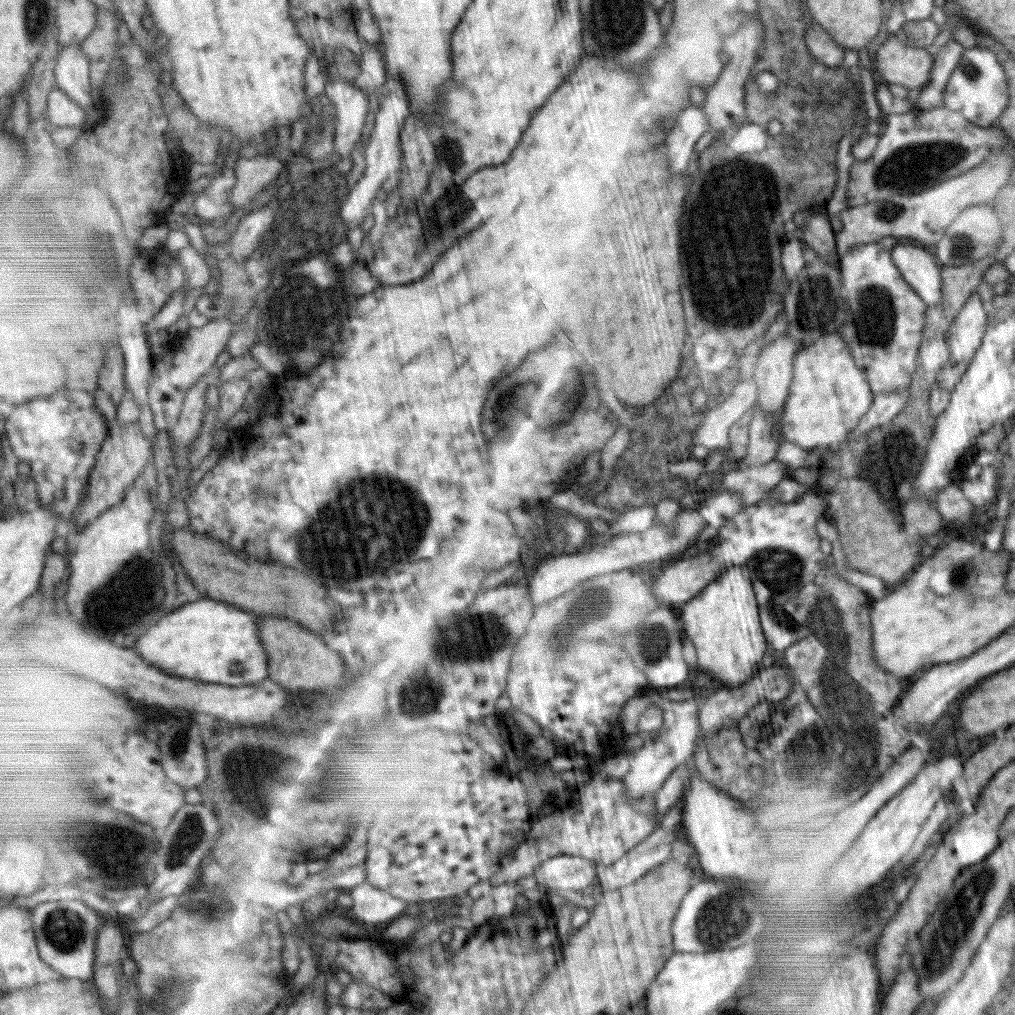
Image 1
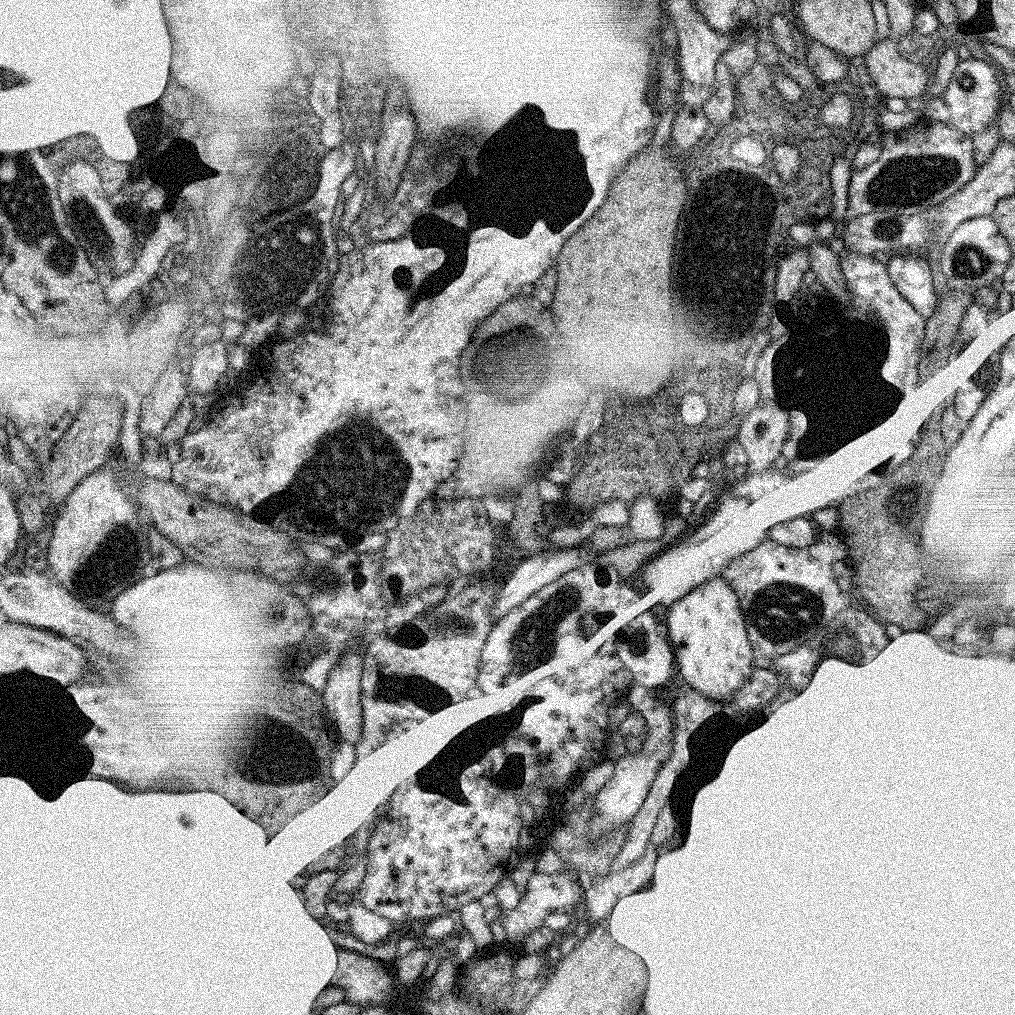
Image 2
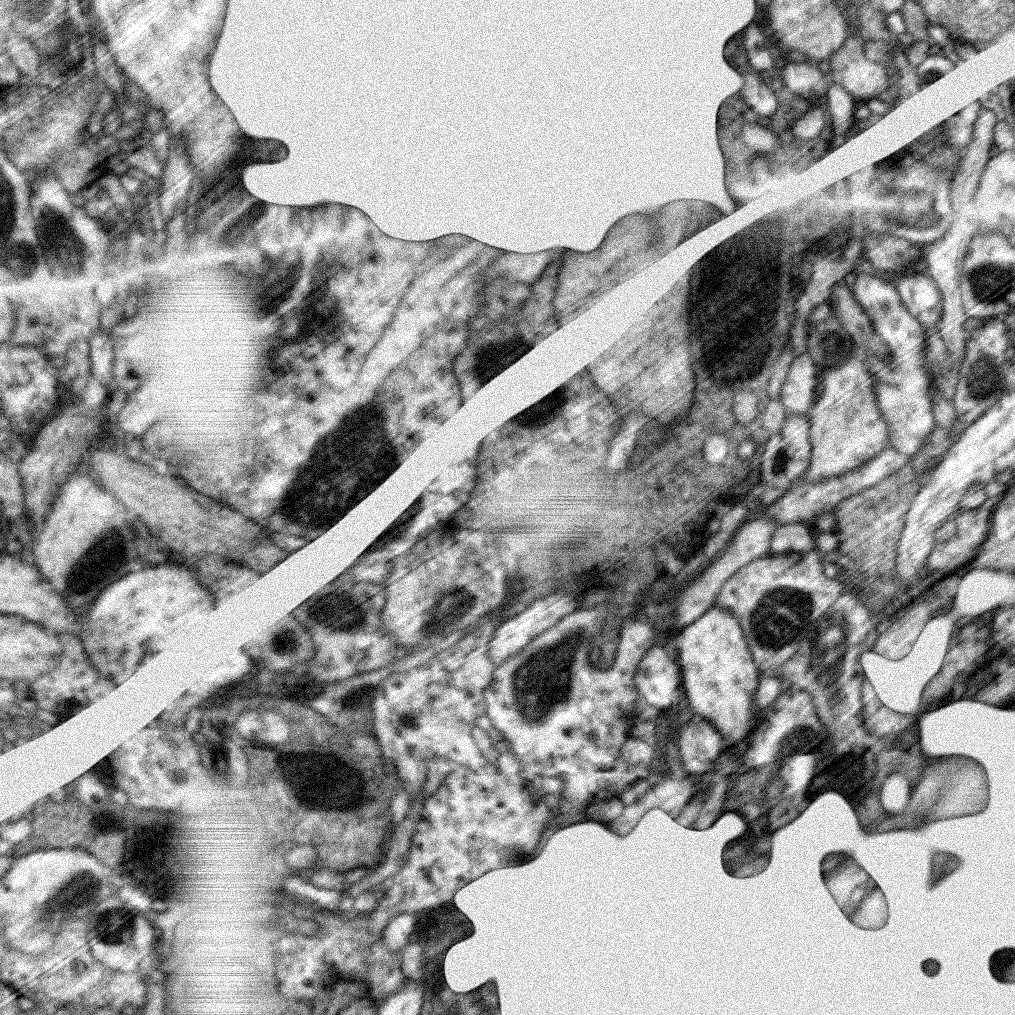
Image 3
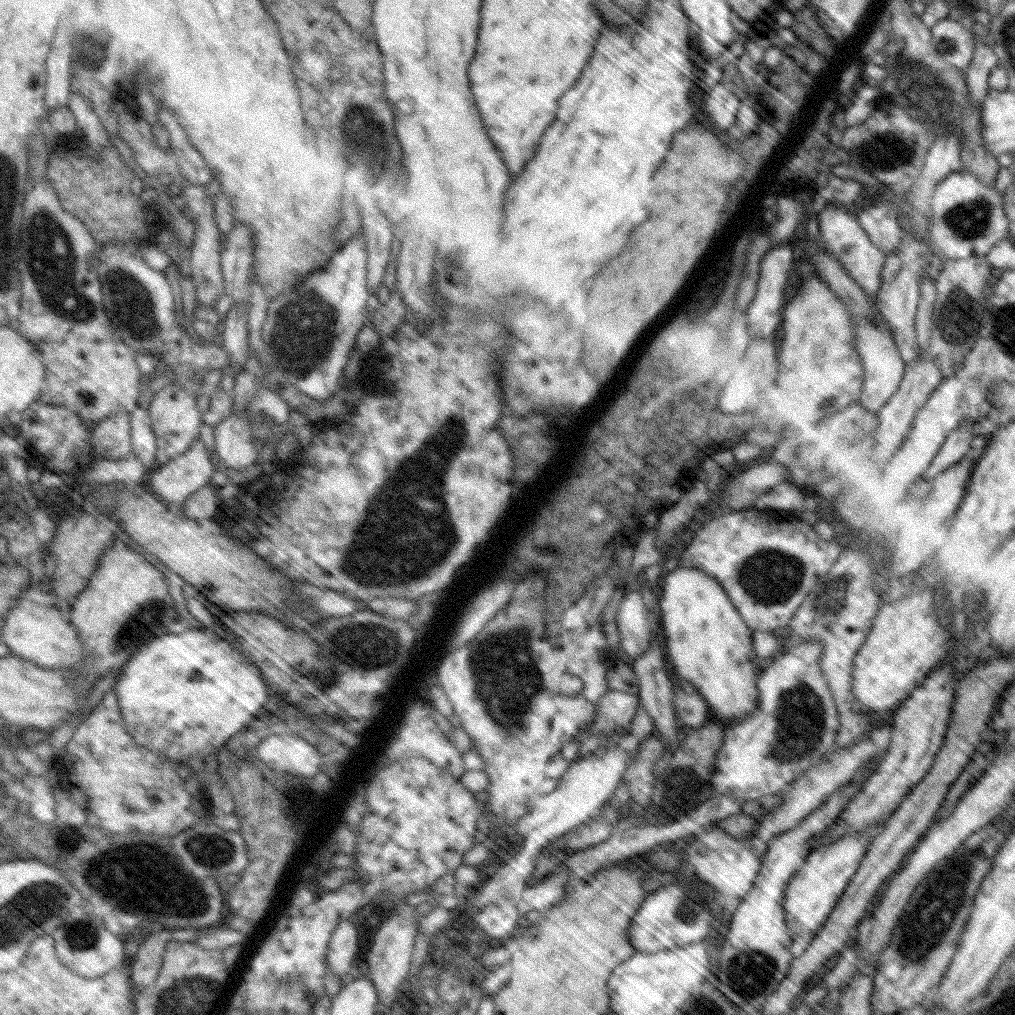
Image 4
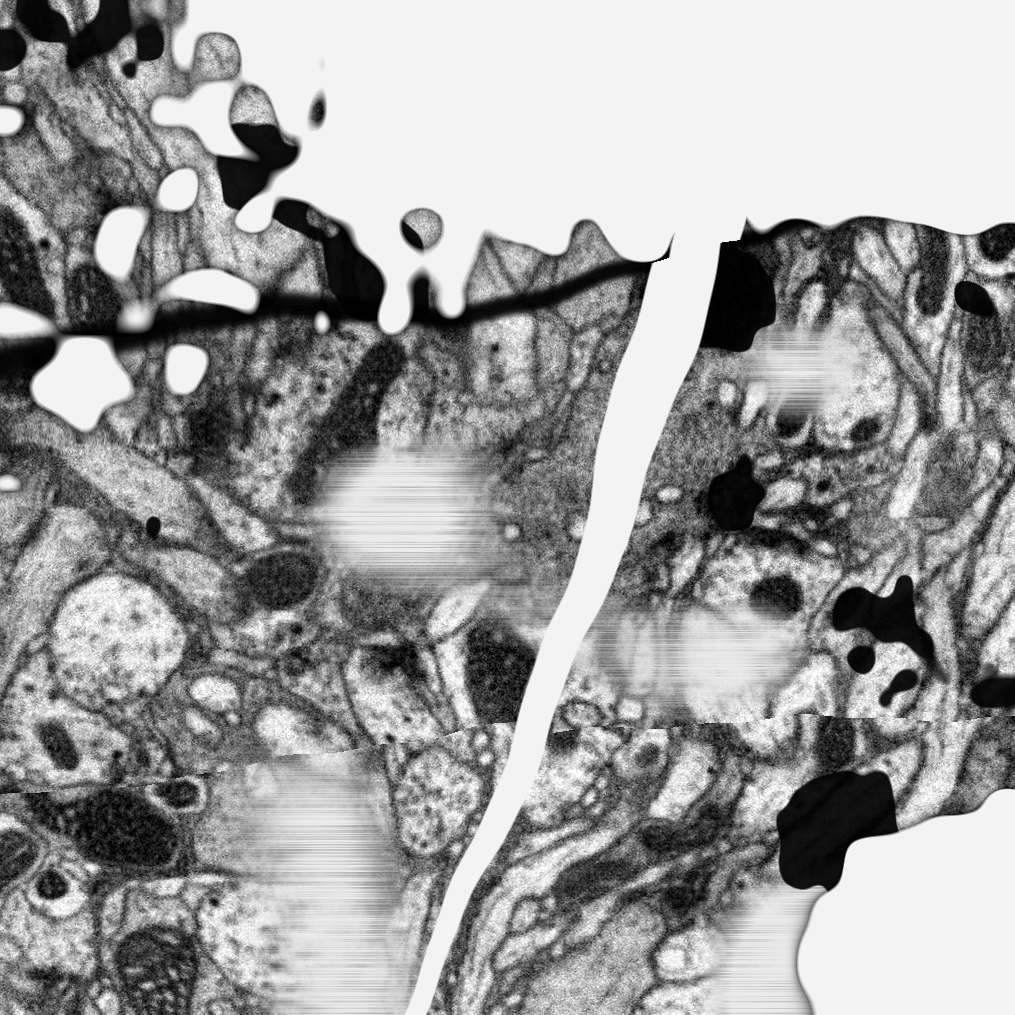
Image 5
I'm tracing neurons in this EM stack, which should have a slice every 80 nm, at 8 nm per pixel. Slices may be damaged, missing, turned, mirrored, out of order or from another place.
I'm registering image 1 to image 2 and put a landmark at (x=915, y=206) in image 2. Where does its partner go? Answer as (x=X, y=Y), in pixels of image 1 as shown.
(x=916, y=189)

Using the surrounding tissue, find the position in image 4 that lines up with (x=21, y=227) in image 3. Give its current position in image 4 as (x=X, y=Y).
(x=86, y=280)

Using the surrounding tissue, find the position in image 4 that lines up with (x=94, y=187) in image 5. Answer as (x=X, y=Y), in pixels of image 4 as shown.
(x=137, y=207)

